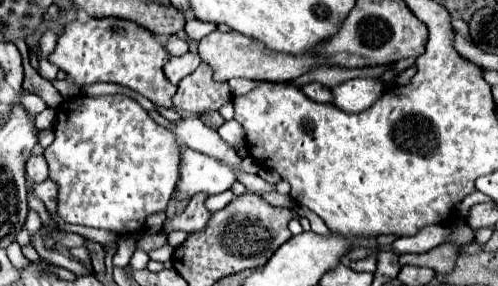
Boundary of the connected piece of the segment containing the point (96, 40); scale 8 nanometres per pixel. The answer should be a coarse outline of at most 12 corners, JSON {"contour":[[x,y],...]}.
{"contour":[[115,17],[67,23],[49,63],[171,107],[169,53]]}

